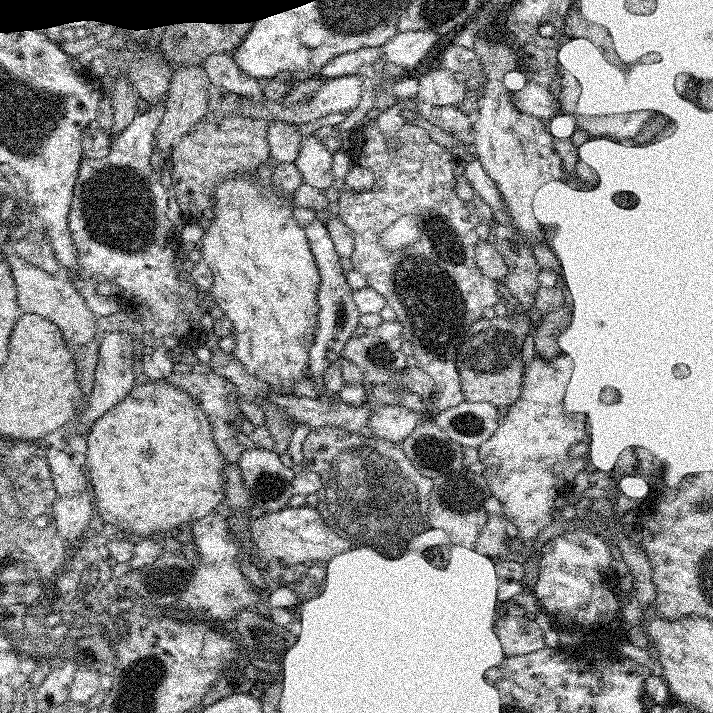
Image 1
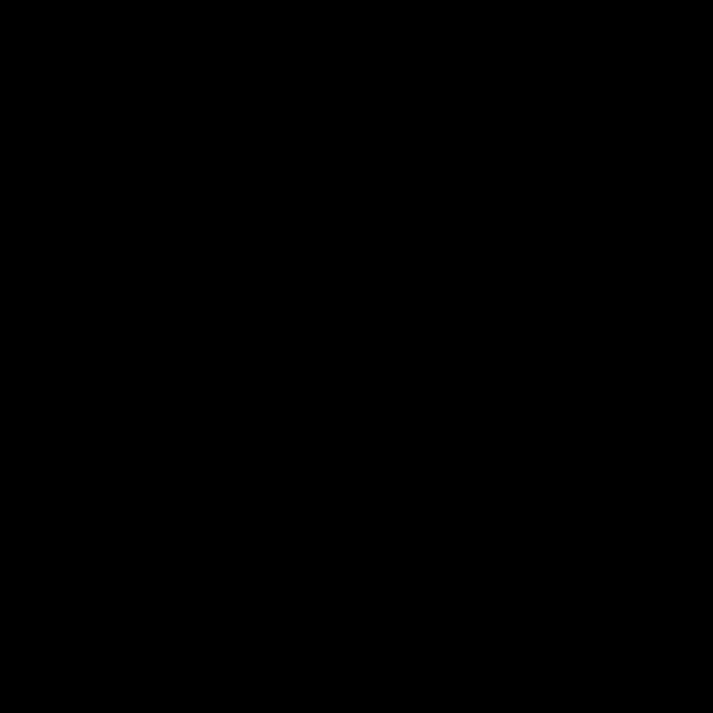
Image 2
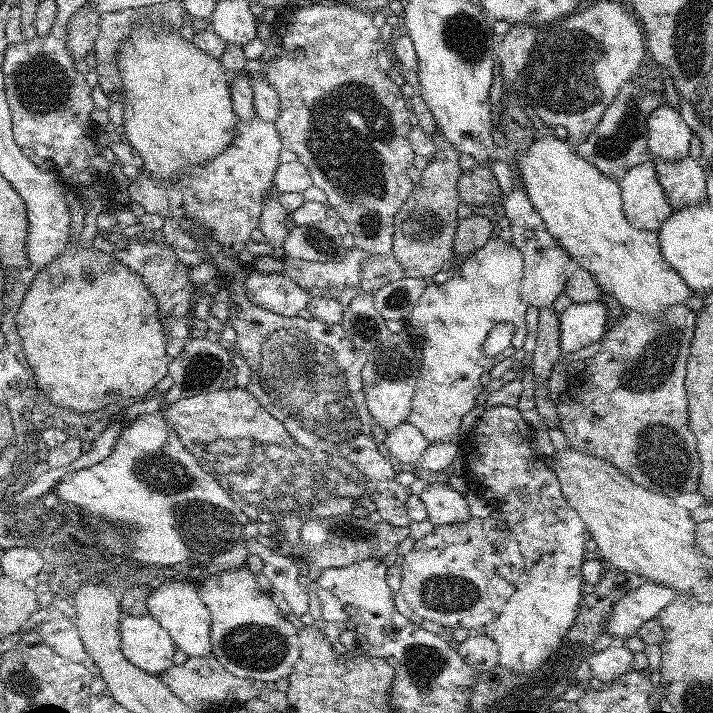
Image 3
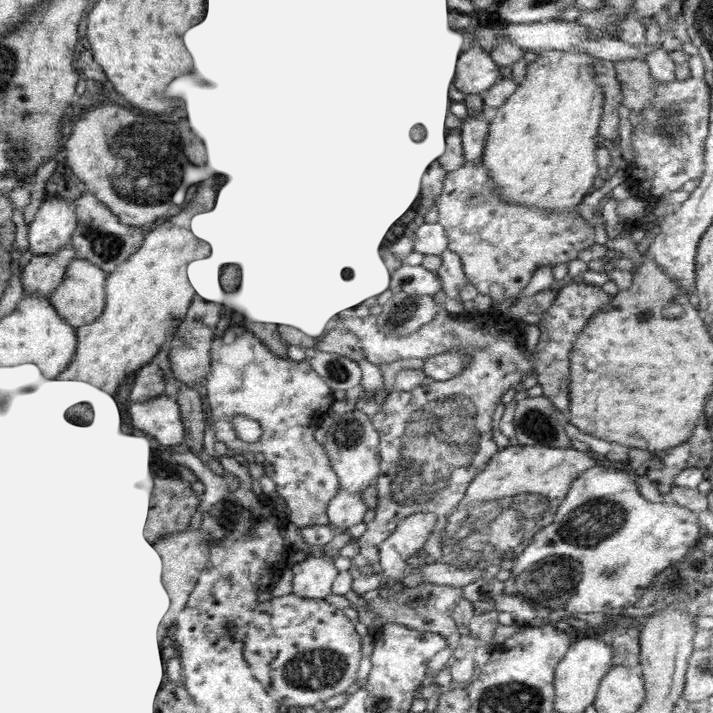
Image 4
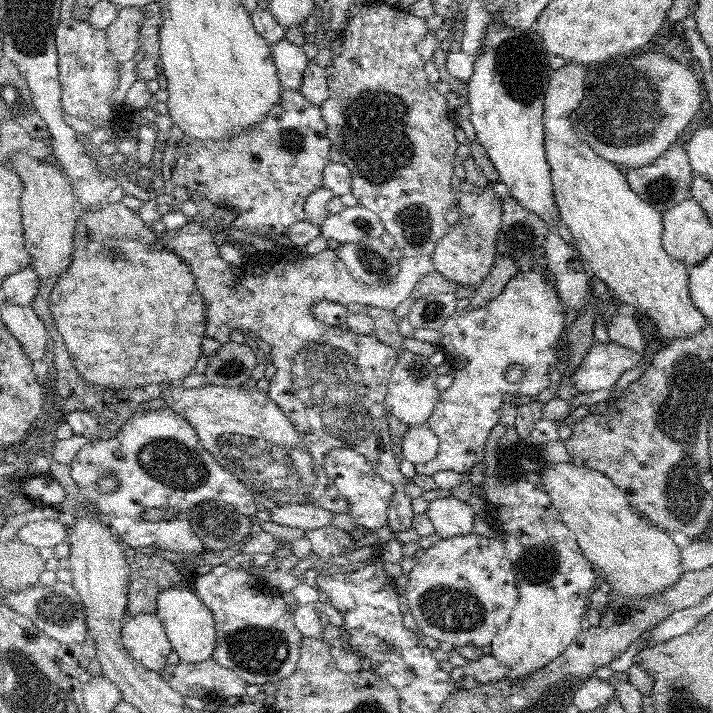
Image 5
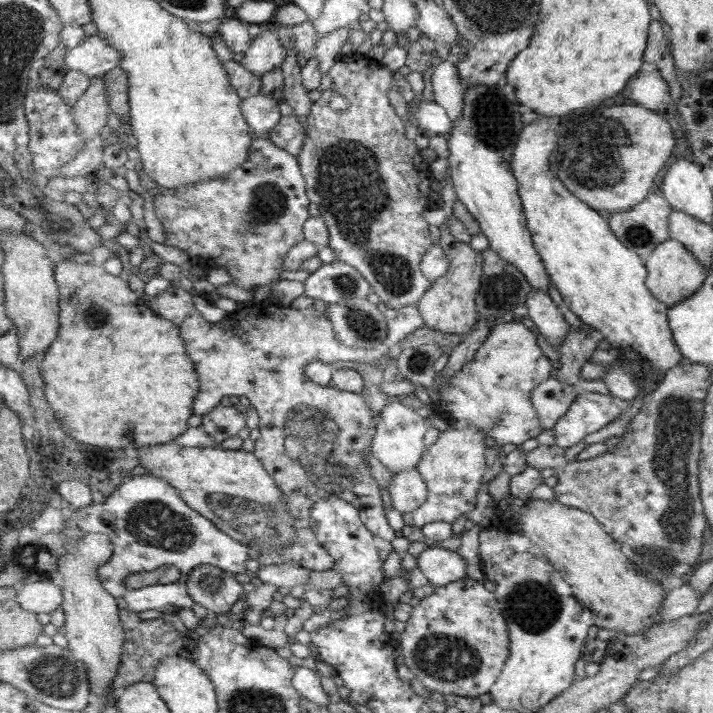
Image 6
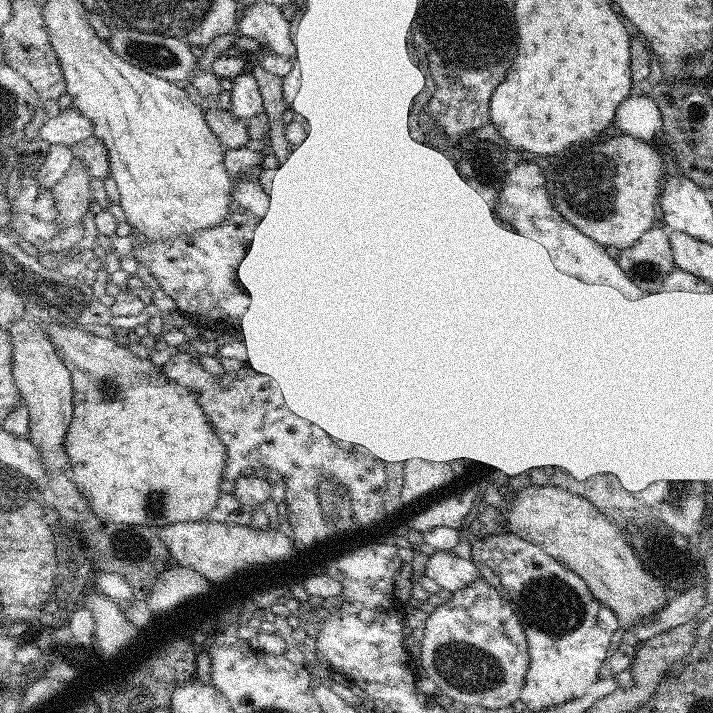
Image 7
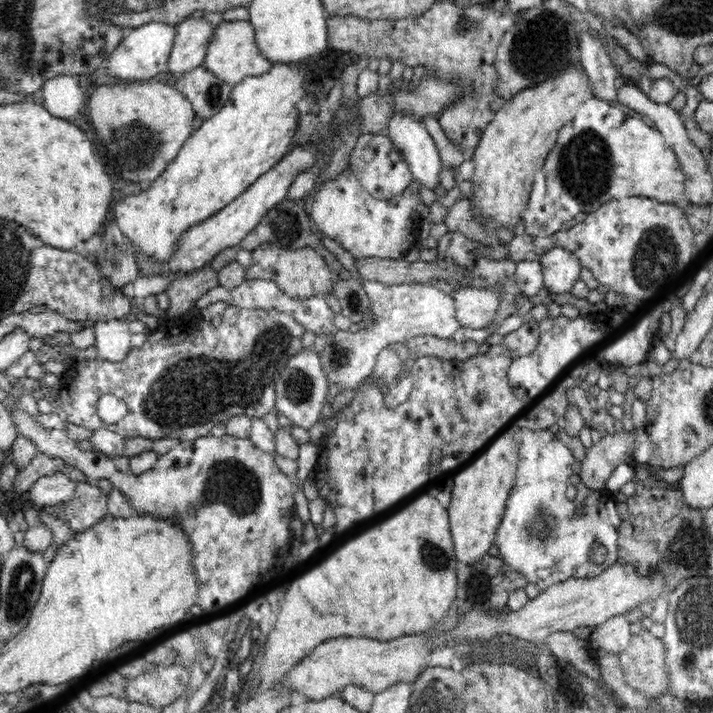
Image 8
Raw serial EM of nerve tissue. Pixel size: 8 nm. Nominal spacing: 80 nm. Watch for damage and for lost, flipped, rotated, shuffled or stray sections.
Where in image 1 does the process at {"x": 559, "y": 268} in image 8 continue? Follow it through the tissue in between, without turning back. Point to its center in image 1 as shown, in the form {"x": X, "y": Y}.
{"x": 517, "y": 636}

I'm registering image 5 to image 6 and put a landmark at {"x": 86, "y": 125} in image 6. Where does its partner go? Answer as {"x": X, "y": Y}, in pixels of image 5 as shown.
{"x": 111, "y": 60}

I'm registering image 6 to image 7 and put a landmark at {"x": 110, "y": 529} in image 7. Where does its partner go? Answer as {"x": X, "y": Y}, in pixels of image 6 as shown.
{"x": 82, "y": 446}

